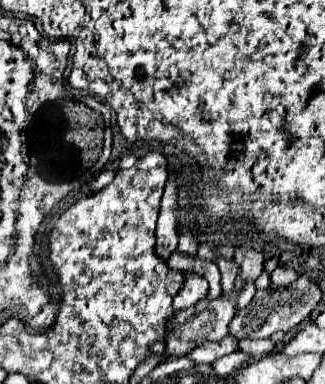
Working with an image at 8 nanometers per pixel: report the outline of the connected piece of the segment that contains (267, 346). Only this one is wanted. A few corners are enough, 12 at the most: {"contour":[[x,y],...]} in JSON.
{"contour":[[239,340],[239,350],[249,352],[253,358],[273,352],[275,342]]}

